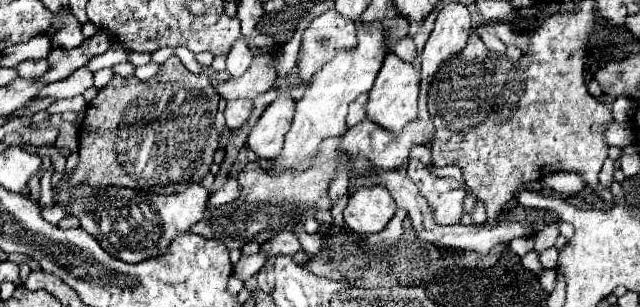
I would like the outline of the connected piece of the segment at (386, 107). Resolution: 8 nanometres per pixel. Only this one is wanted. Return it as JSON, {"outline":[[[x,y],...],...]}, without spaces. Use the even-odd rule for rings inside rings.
{"outline":[[[390,53],[384,57],[382,69],[374,81],[374,87],[370,91],[370,101],[368,101],[368,119],[378,123],[380,127],[400,133],[412,117],[416,117],[418,109],[418,93],[420,93],[420,71],[412,65],[402,61],[398,55]]]}

